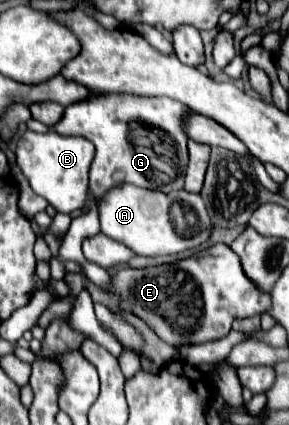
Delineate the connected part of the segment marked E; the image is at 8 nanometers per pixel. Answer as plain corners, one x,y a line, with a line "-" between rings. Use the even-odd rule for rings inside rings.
216,244
200,256
156,268
120,268
110,276
110,294
118,296
118,306
144,320
166,344
180,348
204,344
226,336
236,318
262,314
270,308
270,296
260,292
242,272
238,256
226,246
-
164,322
178,336
166,338

